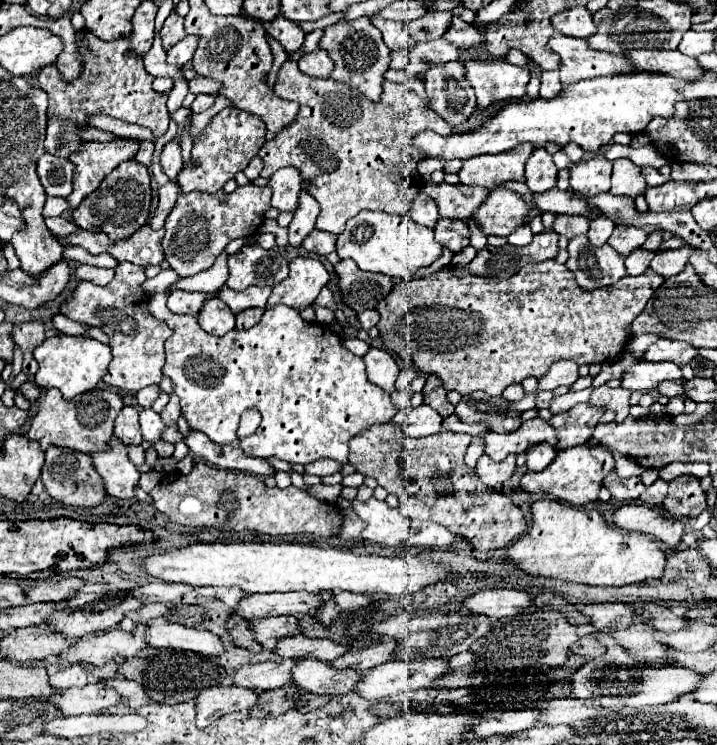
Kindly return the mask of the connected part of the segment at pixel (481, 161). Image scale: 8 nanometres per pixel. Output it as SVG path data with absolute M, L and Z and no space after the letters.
M518 144L508 152L468 158L464 160L462 170L458 172L460 182L468 186L482 186L488 190L506 180L524 182L524 162L532 150L532 144Z

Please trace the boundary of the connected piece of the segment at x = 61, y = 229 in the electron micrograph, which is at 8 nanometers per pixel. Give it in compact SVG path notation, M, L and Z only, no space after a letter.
M48 218L48 220L46 220L46 226L48 226L56 236L60 236L60 238L66 238L66 236L70 236L72 232L80 230L72 220L66 220L66 218Z

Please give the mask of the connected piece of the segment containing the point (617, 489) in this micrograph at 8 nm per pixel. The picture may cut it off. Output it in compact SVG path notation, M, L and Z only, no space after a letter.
M612 470L606 478L604 478L604 486L610 488L612 498L614 500L638 500L638 496L646 490L646 486L640 482L640 478L632 476L632 478L620 478L616 474L616 470Z

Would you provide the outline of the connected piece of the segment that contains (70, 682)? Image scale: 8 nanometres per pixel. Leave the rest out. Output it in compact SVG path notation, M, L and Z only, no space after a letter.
M74 664L74 666L68 666L64 670L58 670L50 676L50 684L58 690L66 690L66 688L84 688L88 684L88 674L90 674L90 668L86 666L80 666L80 664Z

